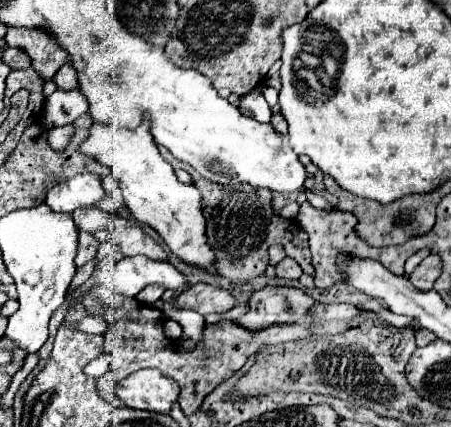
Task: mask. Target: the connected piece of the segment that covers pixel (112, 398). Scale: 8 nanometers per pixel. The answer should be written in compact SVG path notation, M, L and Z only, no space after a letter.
M109 371L107 375L103 375L101 379L97 379L97 387L99 387L99 393L101 393L101 397L105 399L105 401L109 401L111 405L117 405L117 407L123 407L123 403L121 403L121 399L117 397L117 393L115 393L115 385L117 385L117 381L121 381L125 375L117 375L115 371Z

